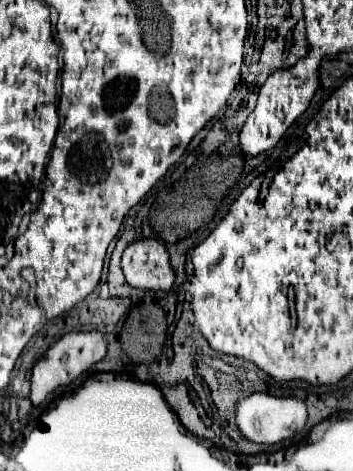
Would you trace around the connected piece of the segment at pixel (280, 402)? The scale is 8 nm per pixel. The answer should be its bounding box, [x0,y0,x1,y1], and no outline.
[237,394,309,444]

